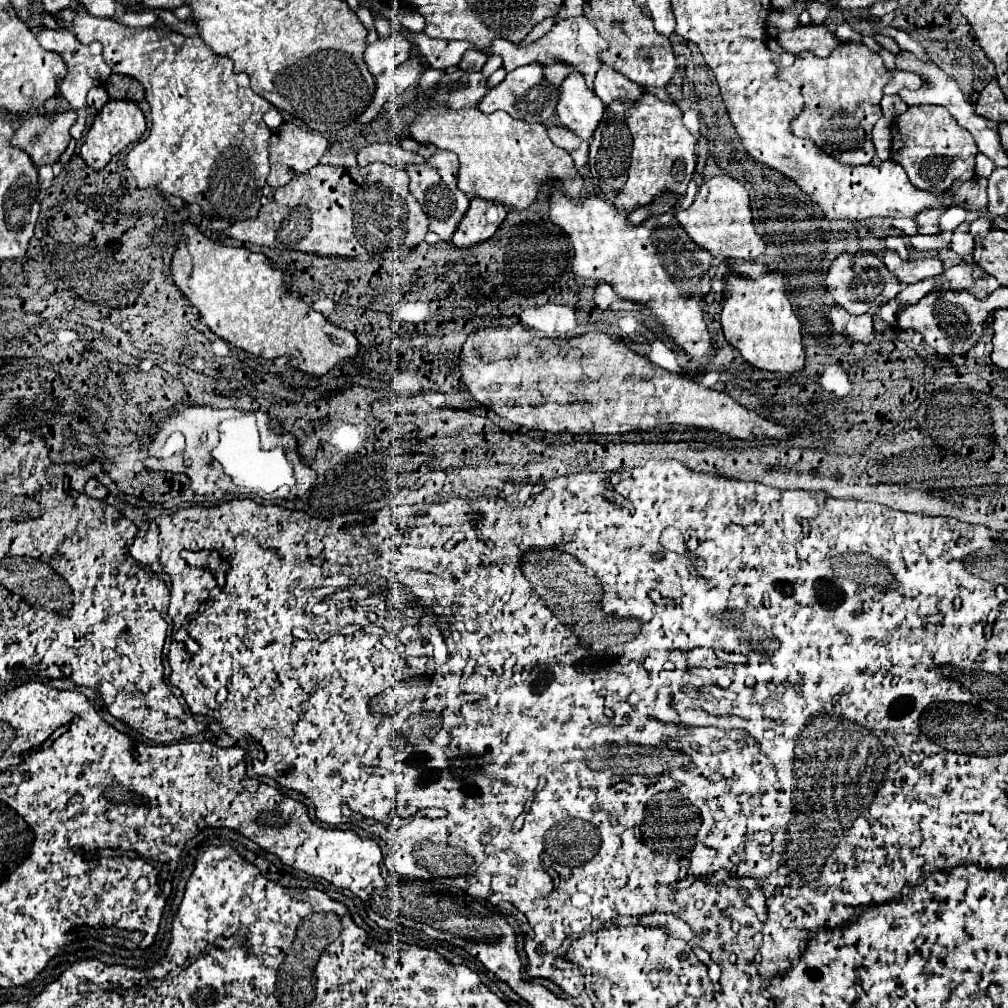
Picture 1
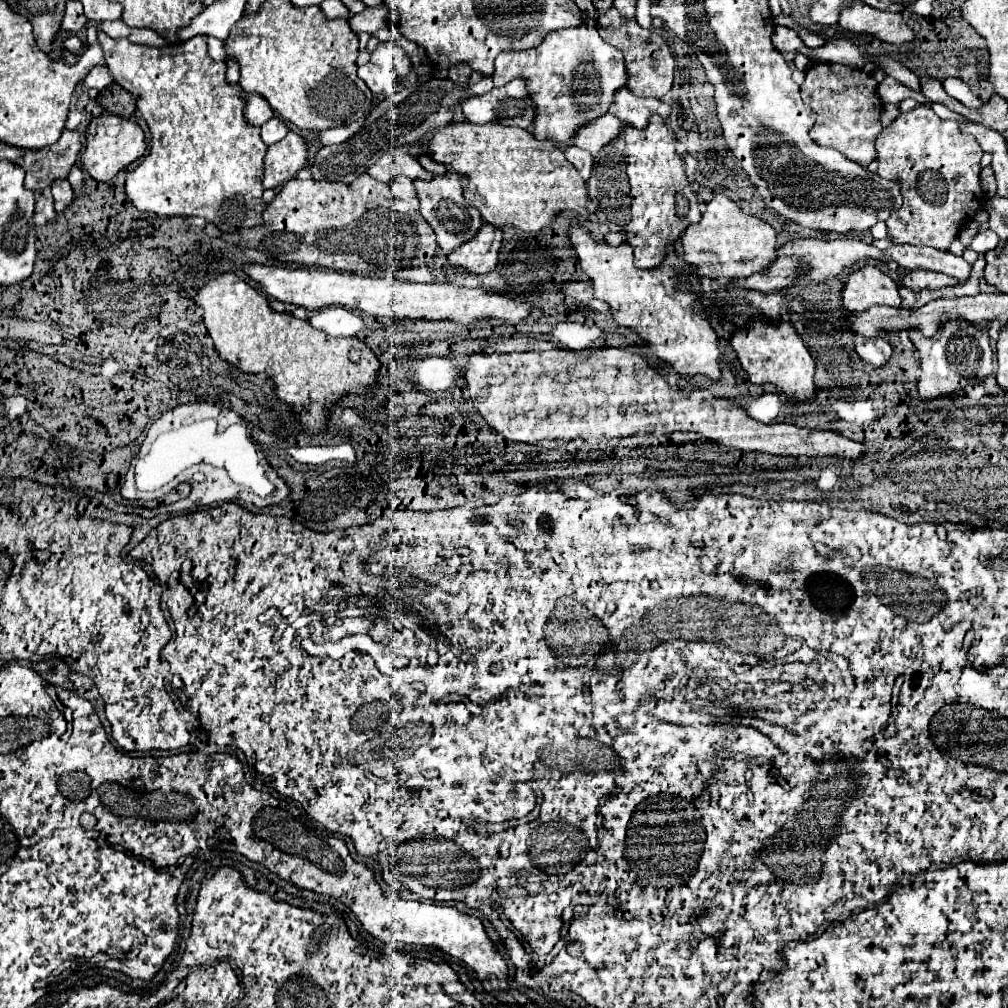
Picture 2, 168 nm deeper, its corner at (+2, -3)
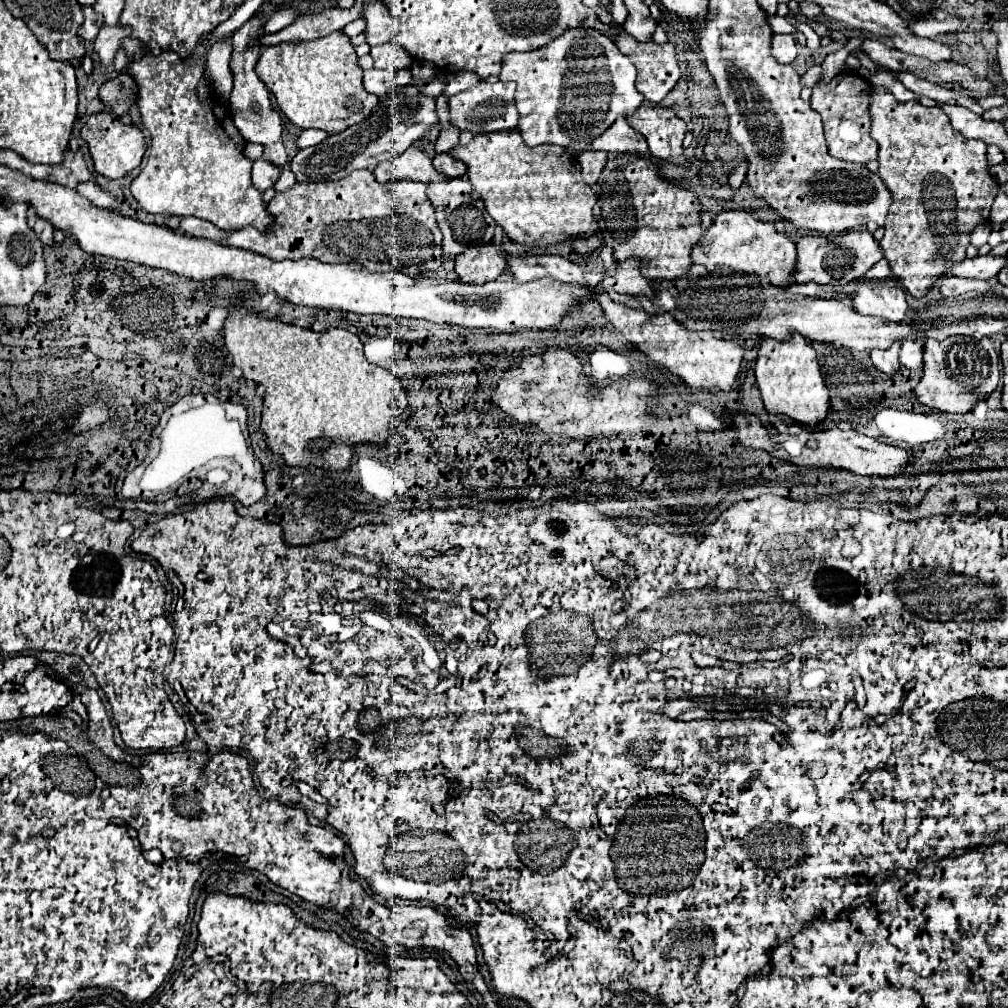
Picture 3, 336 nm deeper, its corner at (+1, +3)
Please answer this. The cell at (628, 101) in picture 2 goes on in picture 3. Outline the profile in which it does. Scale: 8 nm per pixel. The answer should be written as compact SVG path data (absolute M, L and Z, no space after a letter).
M648 101L638 109L636 113L626 117L630 127L634 127L638 133L642 133L648 141L650 153L662 161L674 163L690 169L690 161L684 157L684 135L686 135L686 123L676 117L672 109L664 107L652 107Z

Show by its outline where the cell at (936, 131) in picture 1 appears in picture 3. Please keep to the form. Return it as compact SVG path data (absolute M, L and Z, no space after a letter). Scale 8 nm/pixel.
M874 87L874 89L876 91L872 93L872 99L870 99L870 115L872 115L872 137L880 145L880 159L878 159L880 169L878 169L878 175L882 177L884 185L892 193L892 205L890 205L890 211L886 215L886 223L884 223L886 233L884 233L884 237L880 241L880 249L884 251L884 259L890 263L890 277L892 279L898 279L912 297L924 297L934 287L934 283L936 283L938 277L950 275L950 269L948 269L950 263L958 263L958 261L962 261L966 257L966 247L970 245L970 233L978 225L988 223L988 219L990 219L990 207L992 207L994 197L996 197L996 179L988 173L986 143L984 141L978 141L978 139L966 139L958 131L954 131L950 127L950 119L946 117L946 113L942 113L940 107L924 107L918 101L898 103L892 93L888 93L888 91L882 91L880 93L880 87Z

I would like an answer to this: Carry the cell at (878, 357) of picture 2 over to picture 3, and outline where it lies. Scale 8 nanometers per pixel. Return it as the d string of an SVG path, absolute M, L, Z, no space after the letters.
M894 343L886 351L874 349L870 353L870 357L872 357L872 363L874 363L876 369L884 371L886 375L894 375L900 369L900 343Z

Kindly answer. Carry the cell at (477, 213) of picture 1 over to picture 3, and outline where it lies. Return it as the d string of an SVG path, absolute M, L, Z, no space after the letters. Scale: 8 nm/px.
M494 245L470 247L456 257L456 273L462 283L482 285L496 281L506 269L506 259L496 253Z

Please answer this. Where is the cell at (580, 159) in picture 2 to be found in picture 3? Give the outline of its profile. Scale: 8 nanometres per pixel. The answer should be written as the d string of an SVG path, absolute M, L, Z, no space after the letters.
M584 151L582 155L578 155L578 161L582 165L582 177L588 185L594 185L598 181L598 175L602 171L604 161L608 161L608 155L600 153L600 151Z

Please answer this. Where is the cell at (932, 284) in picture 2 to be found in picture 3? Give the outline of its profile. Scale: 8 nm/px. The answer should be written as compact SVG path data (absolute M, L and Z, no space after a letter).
M946 275L942 277L942 287L940 293L944 297L958 297L962 293L970 293L976 291L980 295L990 293L992 285L988 281L978 281L978 279L962 279L962 277L954 277L954 275Z

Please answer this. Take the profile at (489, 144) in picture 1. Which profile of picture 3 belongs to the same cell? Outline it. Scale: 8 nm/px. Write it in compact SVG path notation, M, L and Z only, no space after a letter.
M498 131L476 135L468 145L458 145L450 151L454 157L468 165L468 179L472 183L474 199L482 199L486 211L506 231L508 239L528 247L556 245L572 237L590 237L598 233L598 223L592 217L596 193L582 181L578 159L558 145L528 147L522 143L518 131Z

